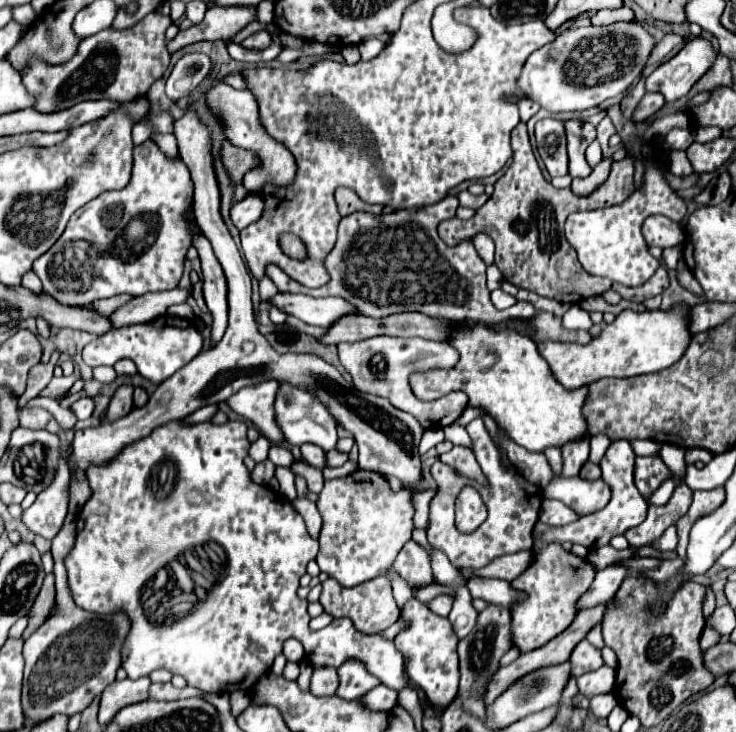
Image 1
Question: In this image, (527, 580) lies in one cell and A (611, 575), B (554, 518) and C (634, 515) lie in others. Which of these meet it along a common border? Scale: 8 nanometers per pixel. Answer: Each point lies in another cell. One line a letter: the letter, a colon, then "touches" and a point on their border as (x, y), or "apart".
A: touches (584, 592)
B: apart
C: touches (547, 545)

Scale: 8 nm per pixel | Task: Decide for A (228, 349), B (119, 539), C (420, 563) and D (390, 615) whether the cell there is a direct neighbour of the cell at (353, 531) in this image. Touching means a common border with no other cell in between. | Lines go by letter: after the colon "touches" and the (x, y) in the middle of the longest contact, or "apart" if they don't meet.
A: touches (369, 470)
B: touches (318, 549)
C: touches (397, 554)
D: touches (356, 584)

